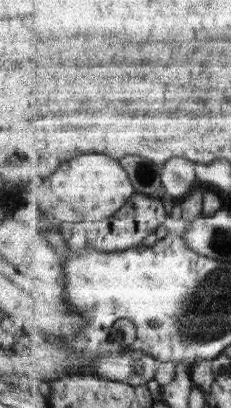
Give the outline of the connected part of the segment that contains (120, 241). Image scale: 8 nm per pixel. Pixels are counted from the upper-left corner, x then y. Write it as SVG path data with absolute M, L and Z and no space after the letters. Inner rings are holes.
M138 192L134 197L131 197L130 203L126 208L121 209L115 216L109 217L103 221L83 221L83 222L63 222L63 233L65 237L62 237L64 242L67 242L71 248L75 251L83 251L85 248L97 248L99 251L105 251L107 253L123 252L131 248L139 247L147 237L151 237L153 233L157 233L157 229L170 219L169 209L165 207L165 201L162 199L152 197L149 194L143 194Z

